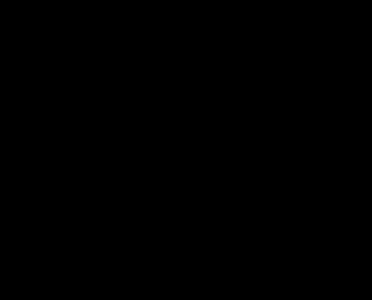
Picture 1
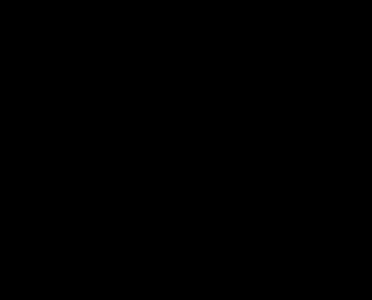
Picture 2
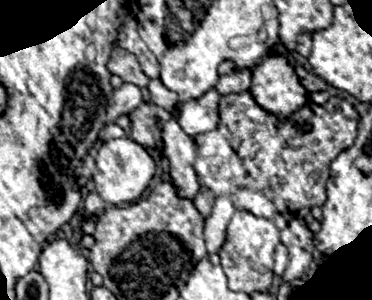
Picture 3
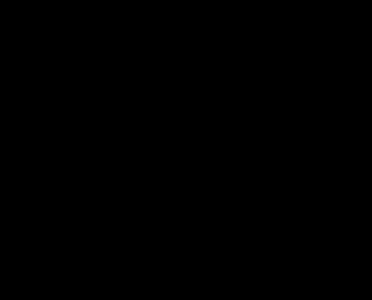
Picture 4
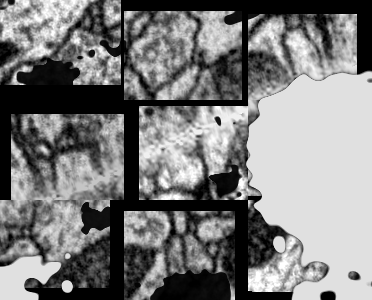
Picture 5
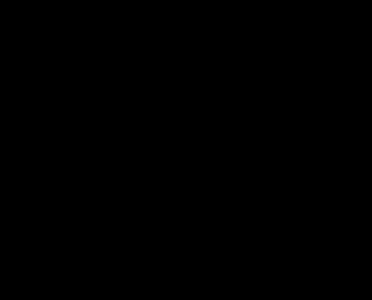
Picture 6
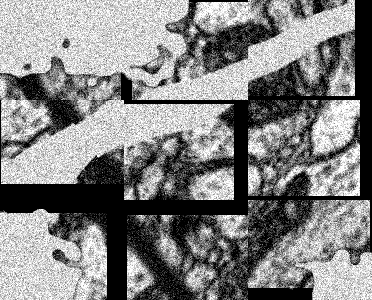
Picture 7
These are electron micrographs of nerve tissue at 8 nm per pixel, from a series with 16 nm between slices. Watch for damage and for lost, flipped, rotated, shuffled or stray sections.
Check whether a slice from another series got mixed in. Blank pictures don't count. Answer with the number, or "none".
none

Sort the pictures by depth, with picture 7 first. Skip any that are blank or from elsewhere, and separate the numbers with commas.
7, 3, 5

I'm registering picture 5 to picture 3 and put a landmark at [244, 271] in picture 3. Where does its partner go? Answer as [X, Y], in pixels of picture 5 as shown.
[176, 32]

